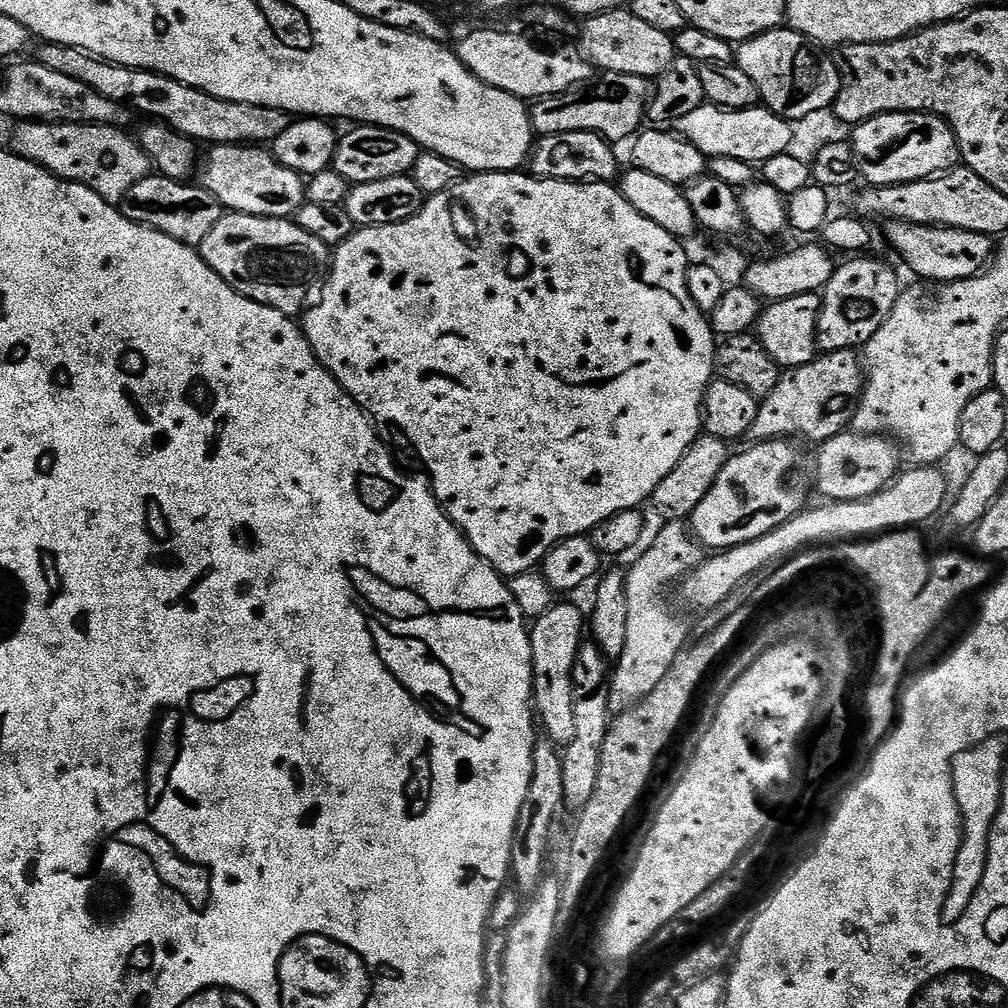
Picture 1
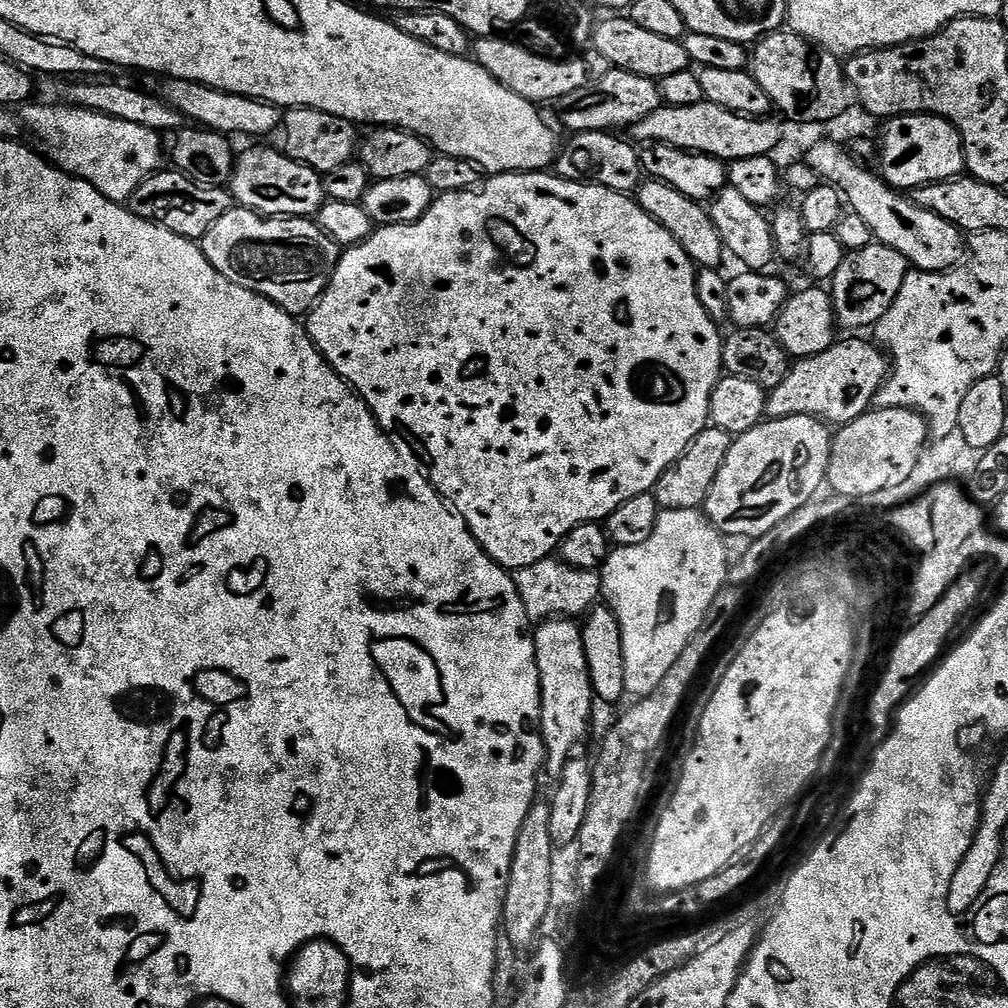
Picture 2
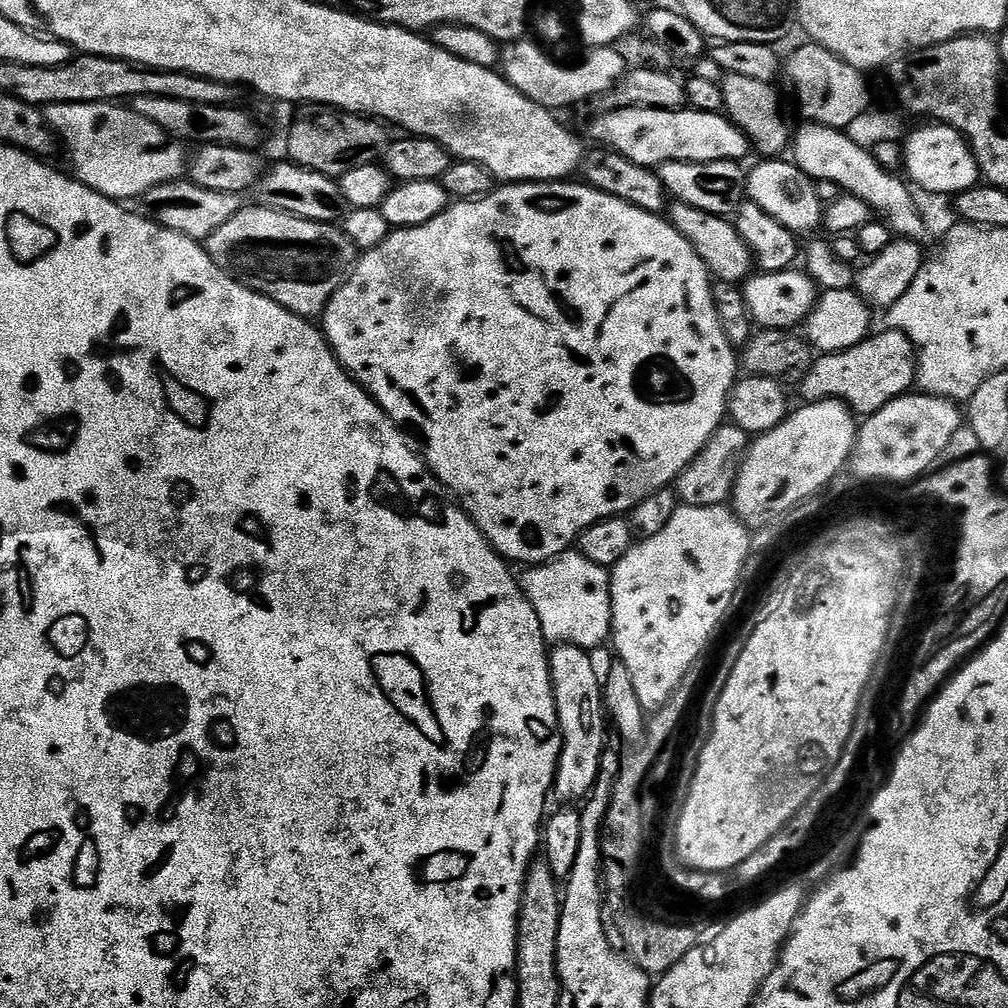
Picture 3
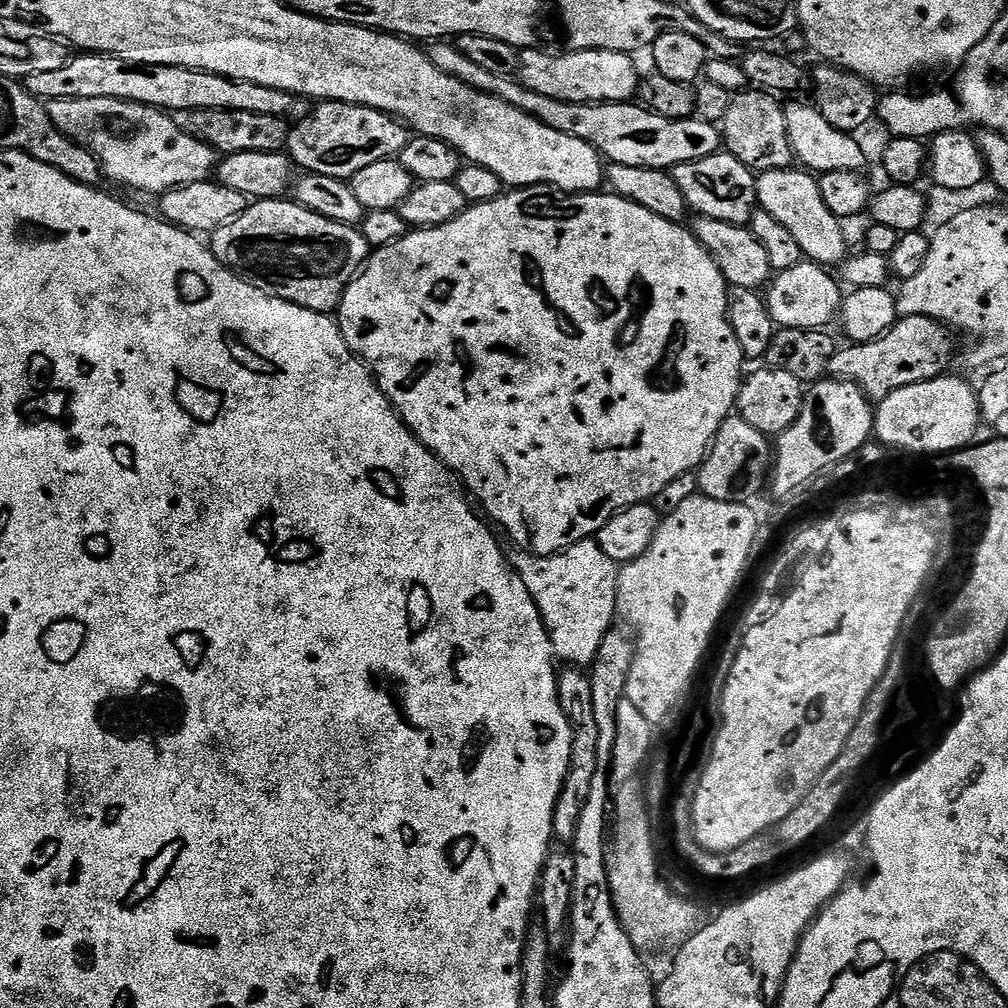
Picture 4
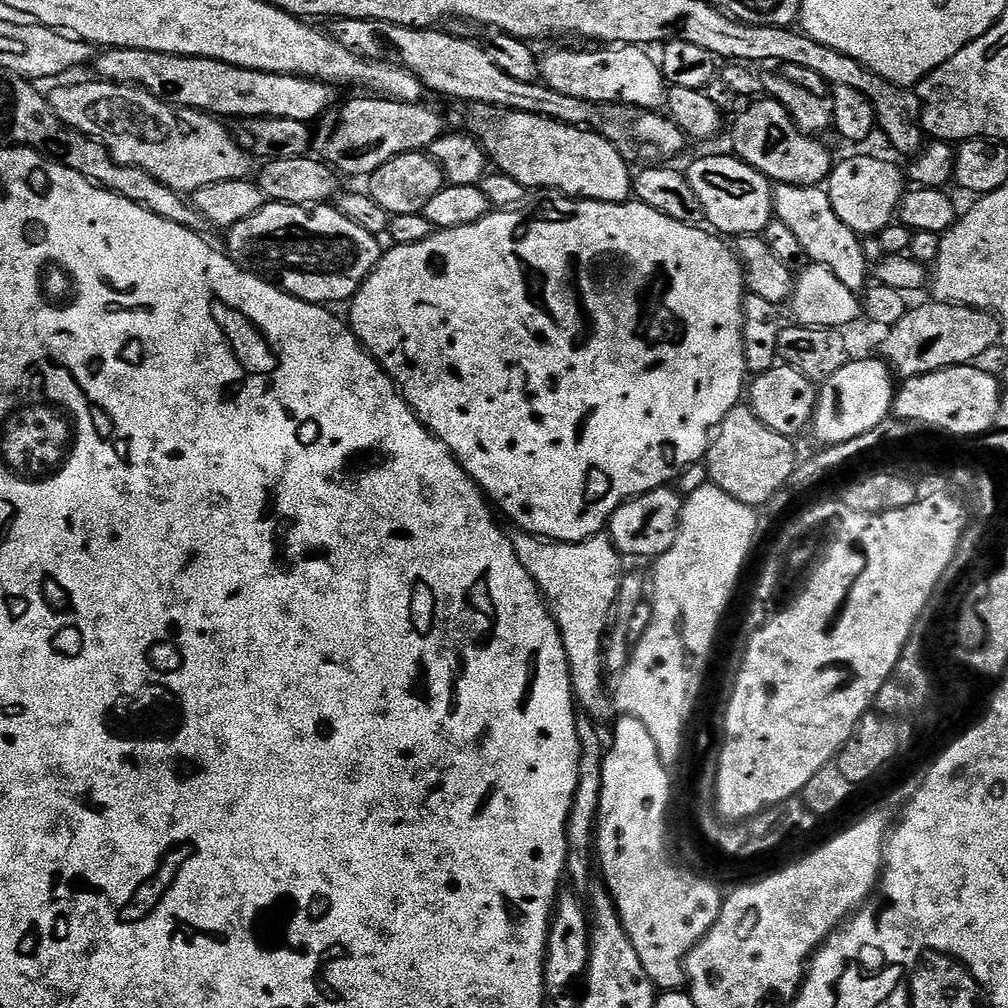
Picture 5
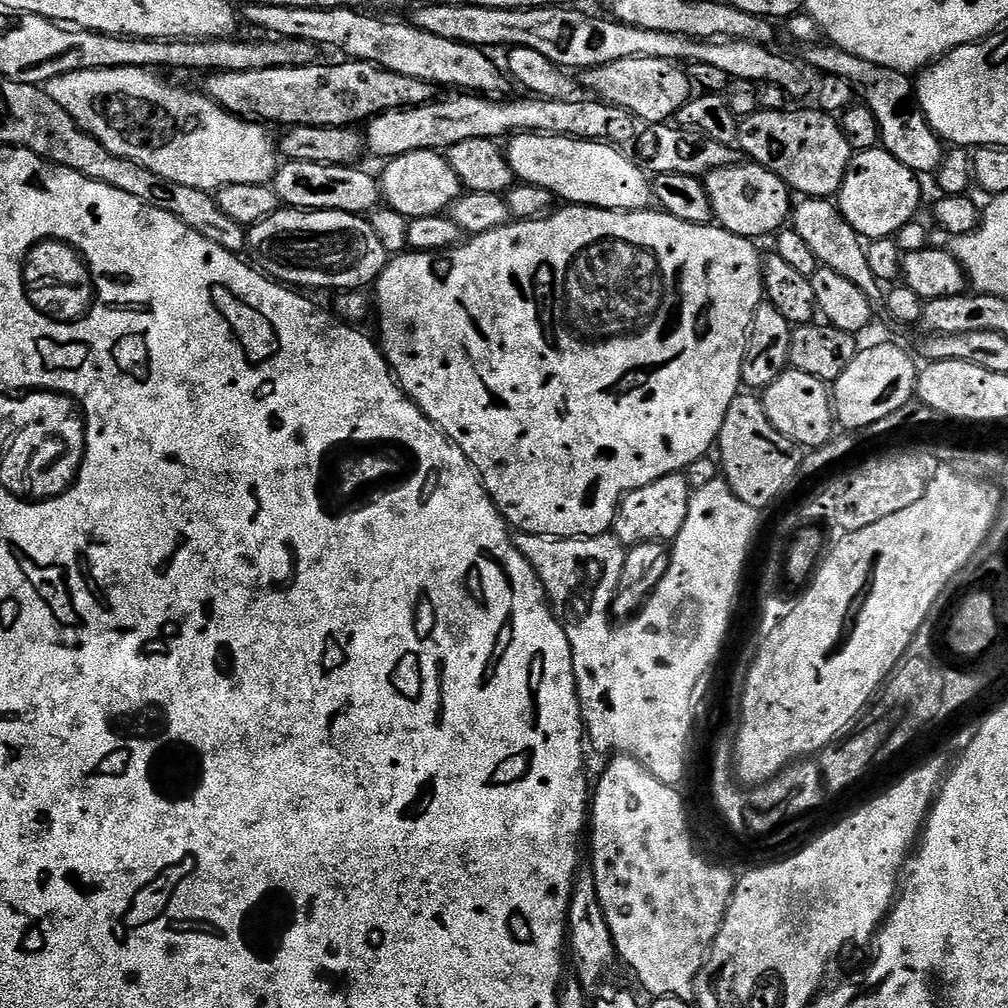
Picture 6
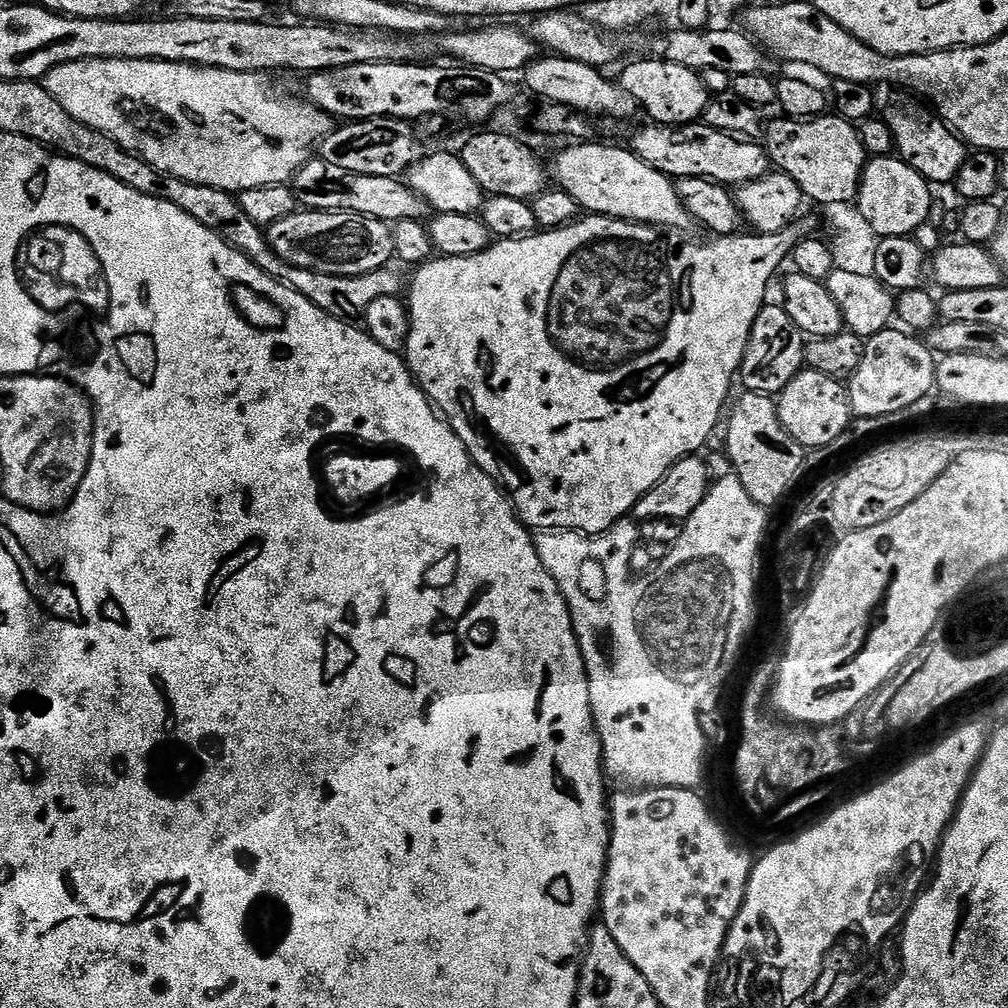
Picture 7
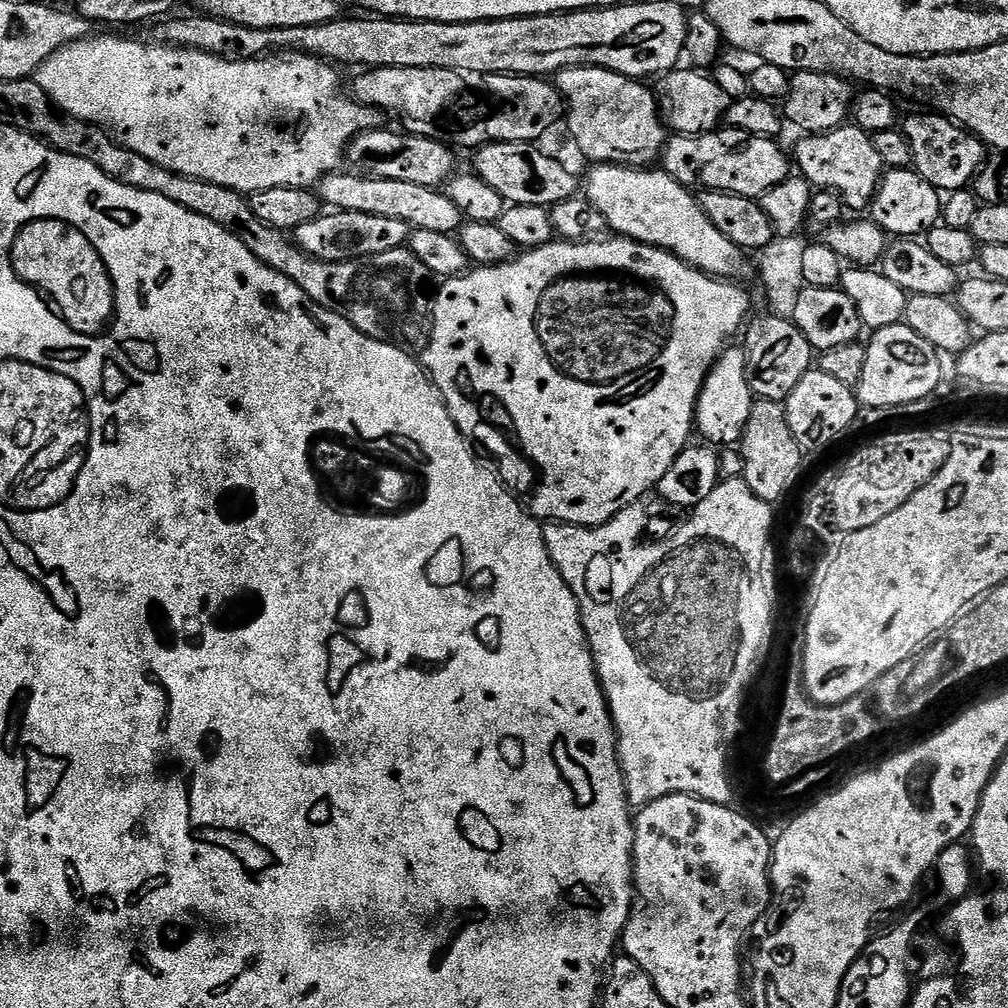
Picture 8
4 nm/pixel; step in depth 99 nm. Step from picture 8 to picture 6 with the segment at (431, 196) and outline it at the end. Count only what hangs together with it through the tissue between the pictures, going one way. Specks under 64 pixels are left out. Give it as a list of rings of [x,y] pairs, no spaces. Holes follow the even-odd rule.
[[[290,160],[277,167],[274,177],[276,196],[281,205],[314,212],[355,212],[367,214],[381,203],[380,182],[360,166],[319,164]]]

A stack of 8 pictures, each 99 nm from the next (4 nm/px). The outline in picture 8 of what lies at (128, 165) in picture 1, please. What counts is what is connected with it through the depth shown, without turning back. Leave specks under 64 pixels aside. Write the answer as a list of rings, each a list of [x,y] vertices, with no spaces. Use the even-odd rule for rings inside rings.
[[[93,34],[85,40],[75,40],[73,44],[64,44],[34,74],[34,79],[42,90],[51,98],[53,104],[79,120],[97,124],[104,129],[117,144],[142,154],[142,158],[150,158],[158,166],[171,172],[178,172],[182,176],[189,176],[195,180],[214,182],[218,186],[226,186],[230,190],[241,194],[251,194],[262,190],[275,188],[306,188],[311,189],[319,184],[320,179],[327,173],[335,172],[341,167],[346,156],[346,149],[350,141],[361,132],[377,127],[377,113],[373,109],[356,103],[347,95],[340,96],[336,89],[336,72],[327,60],[319,60],[317,56],[308,56],[304,52],[295,50],[280,50],[275,54],[257,56],[255,60],[223,60],[214,54],[206,54],[202,50],[193,48],[177,48],[163,42],[143,44],[140,40],[127,40],[124,36],[99,36]]]

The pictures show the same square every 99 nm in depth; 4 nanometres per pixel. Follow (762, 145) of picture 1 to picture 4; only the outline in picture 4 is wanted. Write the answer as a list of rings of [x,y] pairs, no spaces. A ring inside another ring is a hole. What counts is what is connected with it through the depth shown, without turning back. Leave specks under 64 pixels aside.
[[[436,42],[427,49],[429,58],[443,72],[456,76],[463,84],[470,84],[480,92],[488,92],[491,96],[501,96],[508,104],[513,104],[518,110],[522,110],[528,116],[532,116],[538,122],[550,126],[550,130],[558,130],[558,134],[570,134],[570,138],[582,138],[590,146],[594,146],[605,161],[621,164],[622,166],[642,166],[643,168],[662,168],[671,170],[677,164],[694,162],[707,156],[715,156],[722,148],[722,132],[719,127],[705,120],[671,120],[660,116],[647,107],[639,108],[636,102],[623,104],[583,104],[582,102],[562,102],[562,98],[546,98],[546,94],[538,94],[530,90],[519,79],[490,74],[490,70],[482,70],[482,66],[472,62],[466,54],[460,52],[459,47],[452,42]]]

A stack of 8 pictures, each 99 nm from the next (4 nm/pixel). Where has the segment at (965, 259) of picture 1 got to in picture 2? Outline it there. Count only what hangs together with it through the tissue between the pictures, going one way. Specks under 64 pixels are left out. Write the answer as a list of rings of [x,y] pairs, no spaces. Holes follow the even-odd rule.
[[[822,139],[808,152],[806,164],[813,169],[821,181],[827,182],[834,188],[839,188],[847,207],[858,214],[870,225],[873,237],[879,243],[890,246],[890,250],[898,250],[902,258],[908,260],[909,265],[917,272],[950,272],[965,259],[966,236],[958,226],[938,218],[930,210],[918,206],[915,199],[908,200],[903,191],[891,188],[875,171],[867,172],[865,165],[852,155],[843,143],[836,143],[832,139]]]

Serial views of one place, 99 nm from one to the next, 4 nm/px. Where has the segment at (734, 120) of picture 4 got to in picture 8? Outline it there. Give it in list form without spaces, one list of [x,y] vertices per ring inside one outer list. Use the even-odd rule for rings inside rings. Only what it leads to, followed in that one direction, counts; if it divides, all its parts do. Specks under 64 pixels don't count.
[[[845,122],[836,129],[820,135],[805,135],[804,140],[796,144],[794,164],[799,175],[816,190],[835,192],[845,209],[853,208],[860,212],[871,209],[872,201],[880,188],[886,169],[878,149],[874,147],[871,135],[857,128],[851,122]]]

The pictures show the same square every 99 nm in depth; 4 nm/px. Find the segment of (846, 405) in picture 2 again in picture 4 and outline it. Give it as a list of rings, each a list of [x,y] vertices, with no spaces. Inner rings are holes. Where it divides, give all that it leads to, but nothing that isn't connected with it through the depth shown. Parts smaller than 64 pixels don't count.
[[[905,316],[897,319],[890,331],[882,333],[869,344],[849,343],[848,348],[841,347],[837,350],[830,360],[827,375],[859,384],[869,400],[879,402],[894,390],[902,390],[902,386],[945,375],[952,364],[951,335],[953,333],[939,320],[931,320],[925,316]]]

